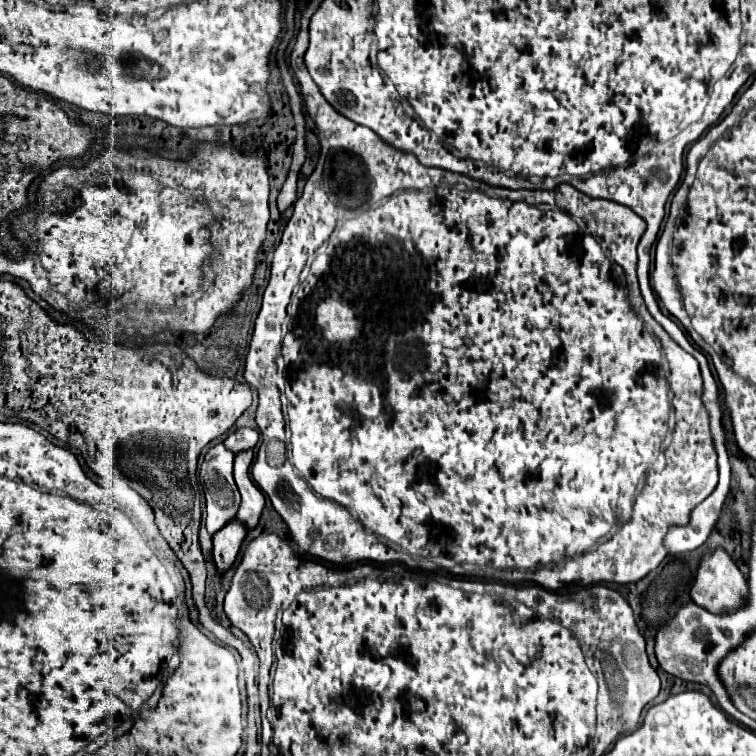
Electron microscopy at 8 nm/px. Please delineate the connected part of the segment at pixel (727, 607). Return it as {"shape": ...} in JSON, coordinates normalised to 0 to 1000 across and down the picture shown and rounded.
{"shape":[[[950,725],[950,728],[944,728],[944,733],[931,735],[931,741],[926,743],[926,751],[923,751],[921,767],[915,772],[913,788],[923,802],[931,802],[942,812],[966,812],[966,810],[979,807],[979,802],[981,804],[987,802],[989,770],[981,762],[981,757],[976,754],[976,749],[968,743],[968,738],[955,725]]]}

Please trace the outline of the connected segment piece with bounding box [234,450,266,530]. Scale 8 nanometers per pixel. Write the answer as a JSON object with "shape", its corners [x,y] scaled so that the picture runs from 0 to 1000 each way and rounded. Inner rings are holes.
{"shape":[[[328,595],[325,601],[315,601],[312,611],[310,611],[310,632],[312,632],[312,643],[320,653],[320,667],[317,667],[312,685],[325,696],[325,701],[333,701],[341,696],[349,667],[352,667],[347,648],[331,635],[333,606],[336,606],[333,595]]]}

